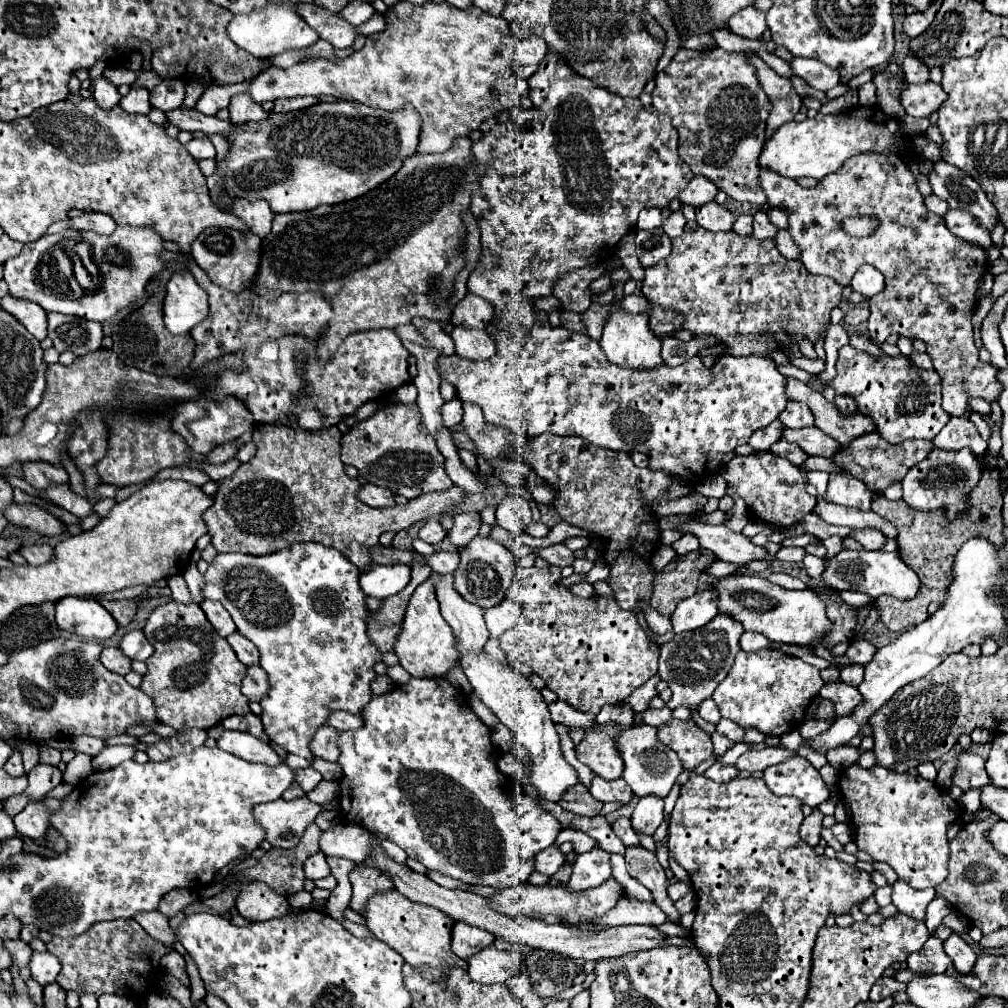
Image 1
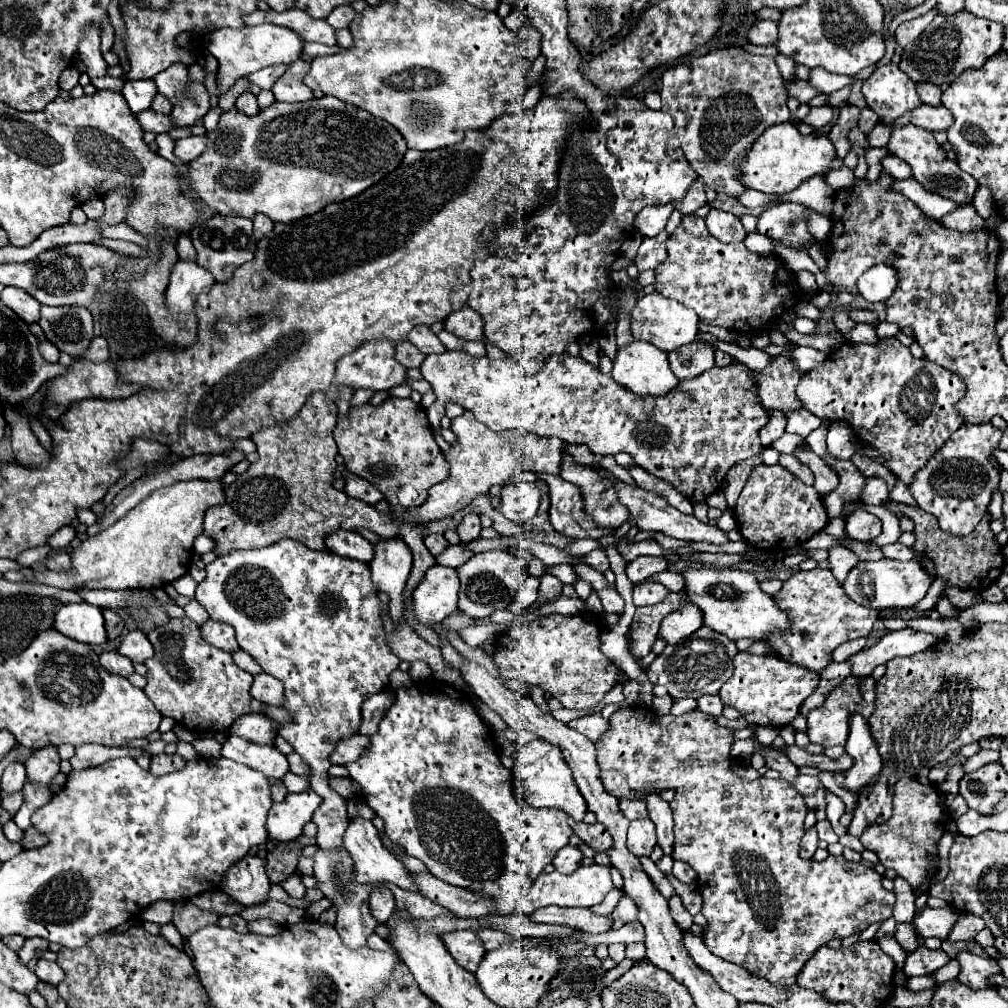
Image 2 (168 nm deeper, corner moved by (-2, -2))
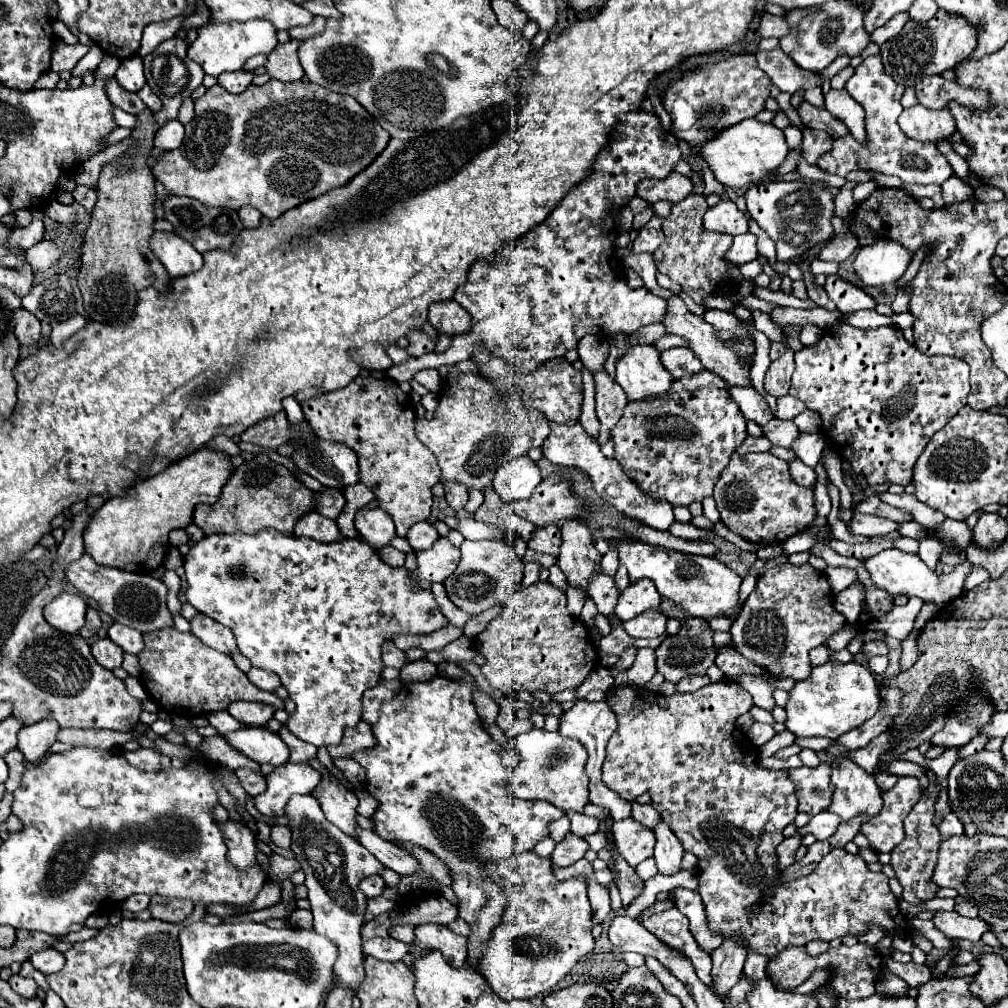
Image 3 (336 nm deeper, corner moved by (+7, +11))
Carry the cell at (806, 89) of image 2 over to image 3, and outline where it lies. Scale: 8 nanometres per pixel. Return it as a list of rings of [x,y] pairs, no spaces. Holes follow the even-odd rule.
[[[840,56],[836,58],[824,71],[816,72],[822,77],[823,81],[831,80],[834,75],[840,72],[843,68],[849,65],[850,58],[848,56]]]

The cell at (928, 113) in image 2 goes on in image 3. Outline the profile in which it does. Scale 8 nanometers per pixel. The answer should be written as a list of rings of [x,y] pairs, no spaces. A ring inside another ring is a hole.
[[[922,105],[904,109],[898,123],[900,129],[916,141],[932,141],[932,143],[948,141],[950,135],[956,131],[954,117],[948,109],[932,111]]]

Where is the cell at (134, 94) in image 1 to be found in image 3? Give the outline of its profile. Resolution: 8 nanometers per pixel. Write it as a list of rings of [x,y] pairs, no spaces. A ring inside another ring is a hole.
[[[138,55],[122,59],[122,63],[120,63],[114,77],[126,91],[140,91],[144,87],[144,83],[146,83],[142,59]]]

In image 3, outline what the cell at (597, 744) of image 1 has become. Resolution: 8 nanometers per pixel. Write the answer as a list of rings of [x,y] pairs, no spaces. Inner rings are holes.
[[[722,679],[694,693],[674,693],[670,697],[654,691],[644,693],[642,689],[632,687],[610,689],[606,695],[606,703],[618,717],[618,729],[606,745],[602,781],[624,801],[634,801],[642,793],[650,793],[652,807],[662,815],[684,849],[698,857],[698,893],[706,905],[710,929],[720,931],[722,937],[742,941],[748,949],[754,949],[768,959],[786,947],[806,945],[814,939],[830,943],[836,937],[858,937],[872,925],[880,927],[892,939],[910,935],[898,901],[888,887],[888,877],[884,873],[872,873],[860,855],[846,853],[844,849],[830,851],[808,877],[776,885],[772,897],[762,905],[762,911],[752,913],[752,905],[760,901],[772,881],[780,875],[776,869],[776,847],[784,839],[784,827],[792,823],[798,813],[798,801],[788,771],[762,767],[758,763],[758,749],[746,733],[736,729],[736,719],[754,705],[752,695],[738,683]]]

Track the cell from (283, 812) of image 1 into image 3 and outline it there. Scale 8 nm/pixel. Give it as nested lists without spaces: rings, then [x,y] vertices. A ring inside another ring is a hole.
[[[308,763],[280,765],[266,777],[268,789],[262,795],[254,797],[256,809],[268,817],[284,815],[284,807],[292,795],[312,793],[312,789],[318,783],[320,783],[320,773],[312,769]]]

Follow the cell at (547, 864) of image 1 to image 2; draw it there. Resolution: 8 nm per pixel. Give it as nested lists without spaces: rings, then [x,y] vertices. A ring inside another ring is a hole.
[[[565,846],[557,852],[557,856],[553,858],[553,866],[555,870],[559,870],[561,874],[571,874],[573,870],[579,868],[579,862],[581,862],[583,854],[579,852],[579,848],[573,848],[573,846]]]

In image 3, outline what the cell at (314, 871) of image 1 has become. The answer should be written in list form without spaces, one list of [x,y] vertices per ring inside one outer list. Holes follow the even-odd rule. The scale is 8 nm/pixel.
[[[274,825],[272,827],[272,835],[270,835],[272,843],[276,847],[282,847],[282,849],[290,849],[290,829],[288,827],[280,827],[280,825]]]

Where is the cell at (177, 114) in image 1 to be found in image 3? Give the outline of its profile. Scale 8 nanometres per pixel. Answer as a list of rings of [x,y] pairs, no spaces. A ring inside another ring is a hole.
[[[114,77],[104,83],[104,91],[106,91],[108,99],[110,99],[116,107],[124,109],[126,113],[132,113],[132,115],[134,115],[134,113],[140,113],[140,111],[146,109],[146,105],[140,101],[140,97],[138,97],[136,93],[130,93],[130,91],[122,89]]]

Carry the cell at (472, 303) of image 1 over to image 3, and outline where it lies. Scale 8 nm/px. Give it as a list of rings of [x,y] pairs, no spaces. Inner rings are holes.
[[[454,299],[432,303],[428,321],[438,333],[446,333],[446,335],[460,335],[470,331],[470,315]]]

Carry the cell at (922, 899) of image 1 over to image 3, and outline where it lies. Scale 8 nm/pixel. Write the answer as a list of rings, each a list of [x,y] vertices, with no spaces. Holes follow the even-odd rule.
[[[938,911],[934,915],[934,925],[950,939],[968,939],[972,943],[980,941],[986,931],[990,931],[990,925],[986,921],[980,921],[978,917],[968,919],[958,915],[956,911]]]

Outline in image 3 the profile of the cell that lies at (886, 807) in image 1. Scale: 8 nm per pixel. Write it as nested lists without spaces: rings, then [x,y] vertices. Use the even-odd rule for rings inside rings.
[[[900,777],[898,783],[882,793],[884,807],[878,817],[862,825],[862,833],[878,853],[890,853],[904,839],[904,819],[920,799],[920,783],[916,777]]]

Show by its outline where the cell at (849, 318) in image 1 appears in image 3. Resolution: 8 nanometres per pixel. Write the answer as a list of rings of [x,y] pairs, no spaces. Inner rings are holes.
[[[836,273],[826,277],[824,289],[826,289],[828,297],[836,303],[836,309],[844,315],[854,313],[858,309],[874,309],[876,307],[876,301],[870,295],[866,295],[858,285],[844,281]]]

